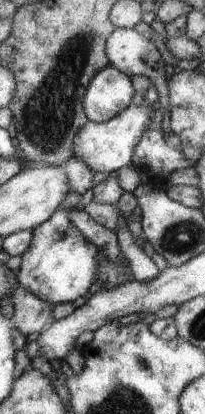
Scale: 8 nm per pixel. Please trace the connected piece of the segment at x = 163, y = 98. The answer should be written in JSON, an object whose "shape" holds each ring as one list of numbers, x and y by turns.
{"shape":[[116,27,106,40,106,55,111,65,117,70,128,74,131,78,134,76,146,76,153,81,158,92,157,107,165,118,164,127,166,129,166,122,170,116,170,91,165,77,165,62,161,59,161,54,155,47,155,43,139,34,135,29]]}

